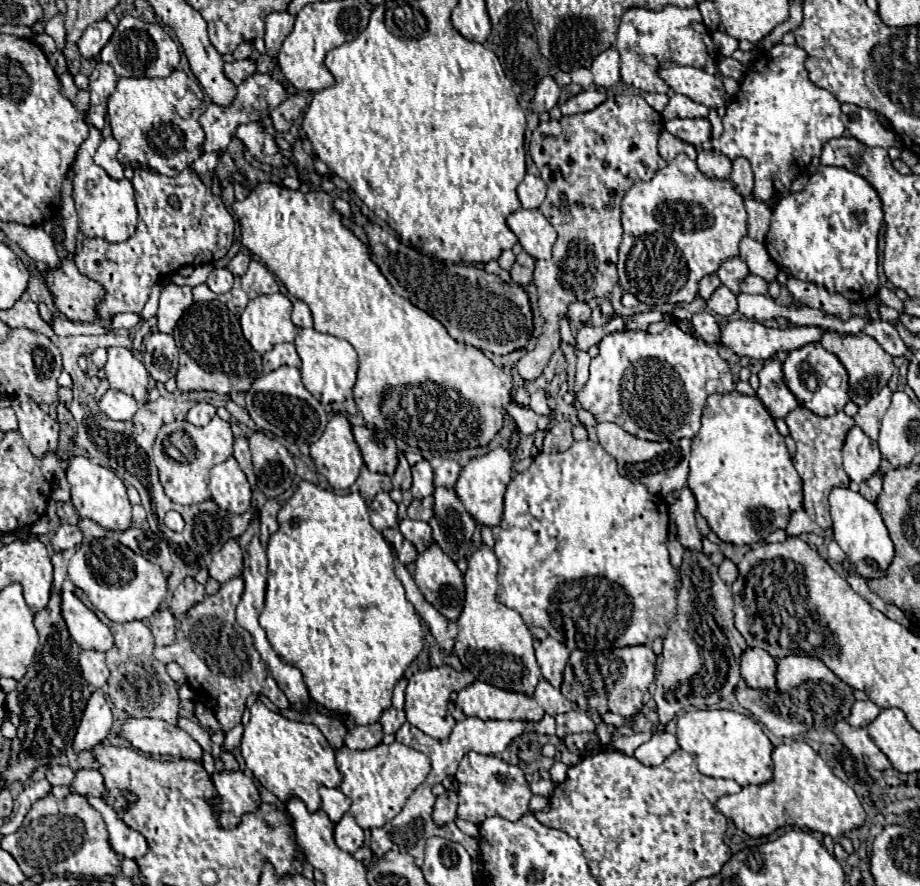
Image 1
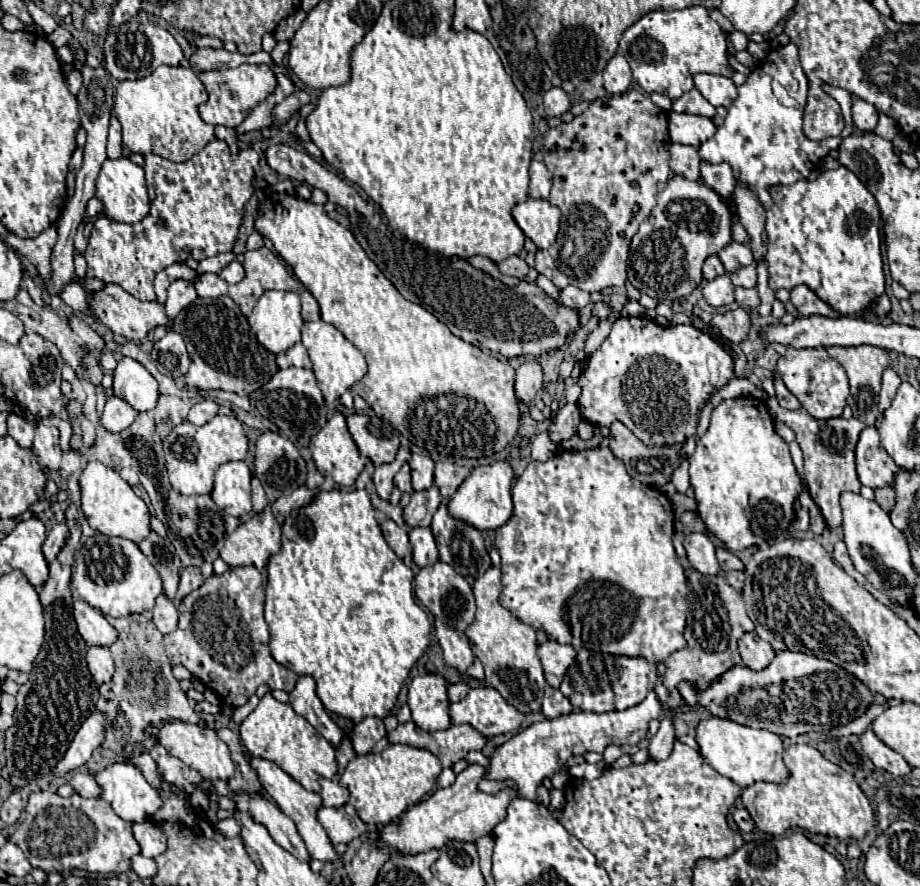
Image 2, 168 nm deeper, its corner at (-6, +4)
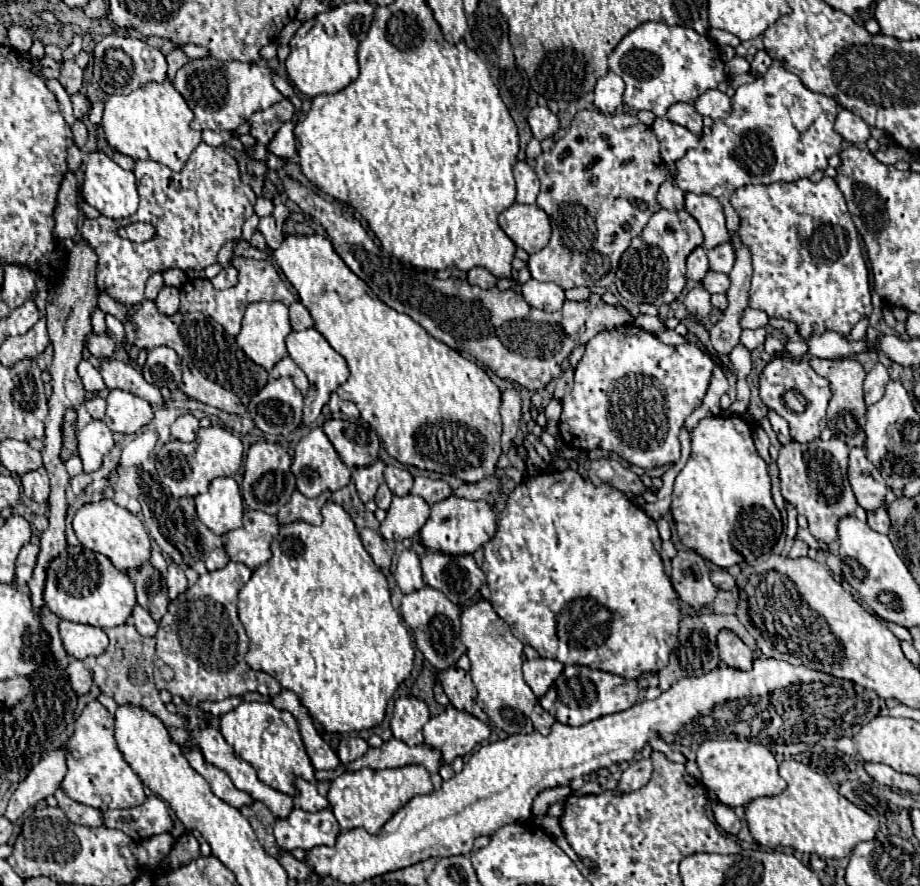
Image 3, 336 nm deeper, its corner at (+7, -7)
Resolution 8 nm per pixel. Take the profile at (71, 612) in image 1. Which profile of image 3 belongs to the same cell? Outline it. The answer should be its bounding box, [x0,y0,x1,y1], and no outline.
[59,620,109,660]

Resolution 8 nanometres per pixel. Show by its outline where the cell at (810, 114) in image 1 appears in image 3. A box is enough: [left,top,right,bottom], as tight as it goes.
[675,60,843,232]

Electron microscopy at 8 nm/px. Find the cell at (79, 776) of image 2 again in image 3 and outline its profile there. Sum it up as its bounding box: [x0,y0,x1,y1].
[53,788,101,826]

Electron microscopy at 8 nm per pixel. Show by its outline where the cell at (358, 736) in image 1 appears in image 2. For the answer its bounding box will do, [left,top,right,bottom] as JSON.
[352,717,386,755]

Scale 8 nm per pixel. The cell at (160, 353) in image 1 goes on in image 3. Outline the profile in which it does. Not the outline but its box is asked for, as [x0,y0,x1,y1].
[141,346,181,390]

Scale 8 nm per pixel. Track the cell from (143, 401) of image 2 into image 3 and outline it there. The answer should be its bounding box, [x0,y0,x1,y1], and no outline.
[105,390,153,434]

